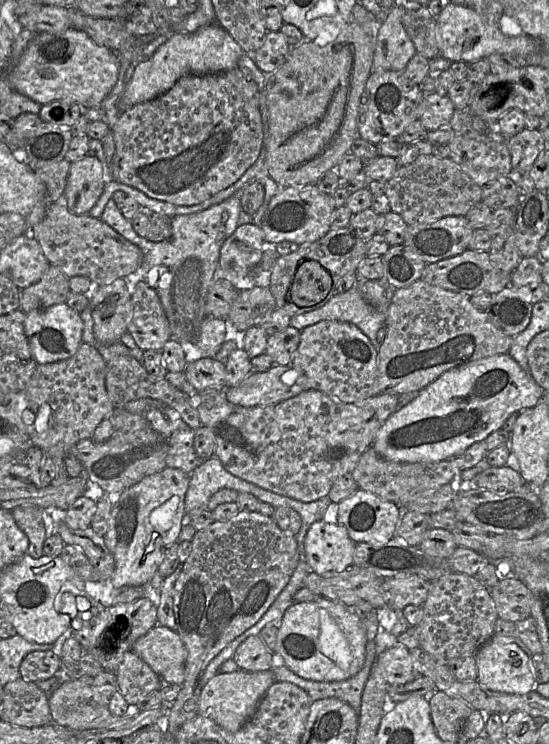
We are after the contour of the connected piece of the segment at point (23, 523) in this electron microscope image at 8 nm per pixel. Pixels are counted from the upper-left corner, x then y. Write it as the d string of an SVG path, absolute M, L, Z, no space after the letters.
M17 506L12 510L17 525L29 540L27 552L33 558L43 556L43 543L47 537L42 509L33 506Z

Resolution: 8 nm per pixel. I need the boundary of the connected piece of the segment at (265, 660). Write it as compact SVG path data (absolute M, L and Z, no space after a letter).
M259 635L249 636L236 649L232 659L243 671L260 672L272 668L272 654Z

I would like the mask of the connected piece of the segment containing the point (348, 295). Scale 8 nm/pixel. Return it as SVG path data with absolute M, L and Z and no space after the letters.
M359 282L344 293L337 293L320 308L291 317L290 326L302 331L320 321L340 321L357 326L379 352L377 332L386 324L386 313L374 308L363 296Z

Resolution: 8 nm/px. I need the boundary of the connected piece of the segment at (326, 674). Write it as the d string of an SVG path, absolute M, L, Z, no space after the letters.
M319 598L292 604L284 613L276 641L280 654L292 672L317 682L343 681L355 676L363 667L367 637L360 618L343 604Z

